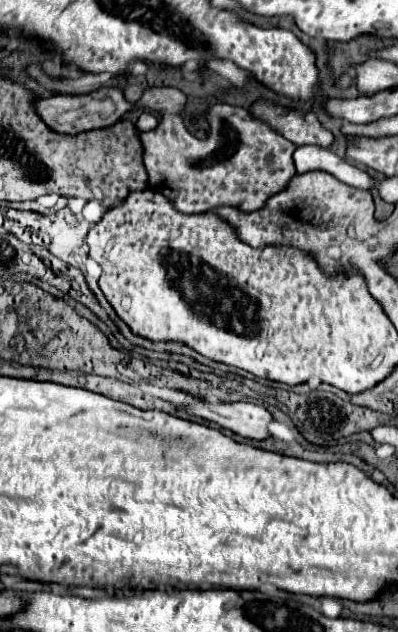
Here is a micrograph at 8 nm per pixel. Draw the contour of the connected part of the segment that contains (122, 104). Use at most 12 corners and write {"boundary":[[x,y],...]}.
{"boundary":[[121,86],[37,102],[55,132],[111,126],[129,110]]}

